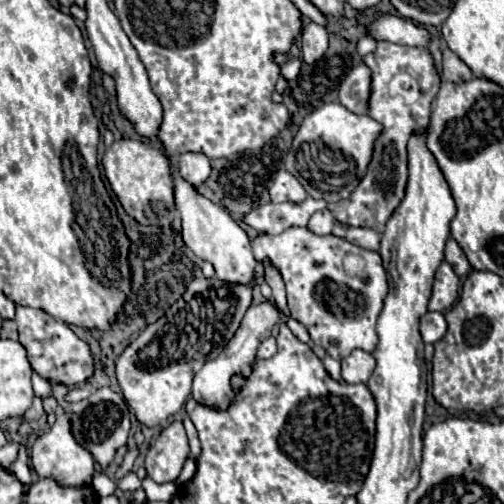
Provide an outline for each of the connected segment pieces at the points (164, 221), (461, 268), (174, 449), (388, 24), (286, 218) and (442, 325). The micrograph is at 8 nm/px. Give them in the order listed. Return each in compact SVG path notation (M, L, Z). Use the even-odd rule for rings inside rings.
M120 139L112 147L106 149L102 157L104 173L110 181L110 187L118 195L118 201L142 225L160 225L170 227L176 217L174 207L174 177L172 177L172 161L160 149L152 147L144 141Z
M452 237L446 241L444 257L446 257L446 261L454 267L454 271L456 271L458 277L466 277L466 275L472 271L470 263L468 263L468 259L466 259L466 255L464 255L464 251L460 249L460 245L458 245Z
M172 421L162 433L156 437L154 445L146 453L146 471L148 477L152 477L156 483L168 483L174 481L186 457L190 455L188 449L188 437L182 421Z
M396 15L378 17L370 25L370 35L376 39L386 39L390 43L414 45L414 47L426 47L430 41L430 35L426 29L416 27L410 19L396 17Z
M308 197L302 203L266 203L254 211L250 211L244 217L244 223L248 223L258 233L266 235L278 235L294 225L306 227L308 219L326 207L326 201Z
M428 311L420 318L419 331L424 343L440 341L447 329L448 325L445 316L442 313L438 313L438 311L436 313Z

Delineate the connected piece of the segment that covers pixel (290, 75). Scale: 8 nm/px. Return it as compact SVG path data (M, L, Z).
M292 59L292 61L288 61L286 65L282 65L280 67L280 75L286 79L286 81L292 81L294 77L298 77L298 73L300 73L300 59Z

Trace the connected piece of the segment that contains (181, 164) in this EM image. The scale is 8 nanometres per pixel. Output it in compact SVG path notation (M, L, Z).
M184 153L178 161L178 173L192 187L200 187L210 175L210 161L202 153Z

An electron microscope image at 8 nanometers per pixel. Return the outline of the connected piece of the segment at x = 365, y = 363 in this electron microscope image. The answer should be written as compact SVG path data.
M356 349L342 359L342 377L348 383L366 383L372 371L374 371L372 353Z

